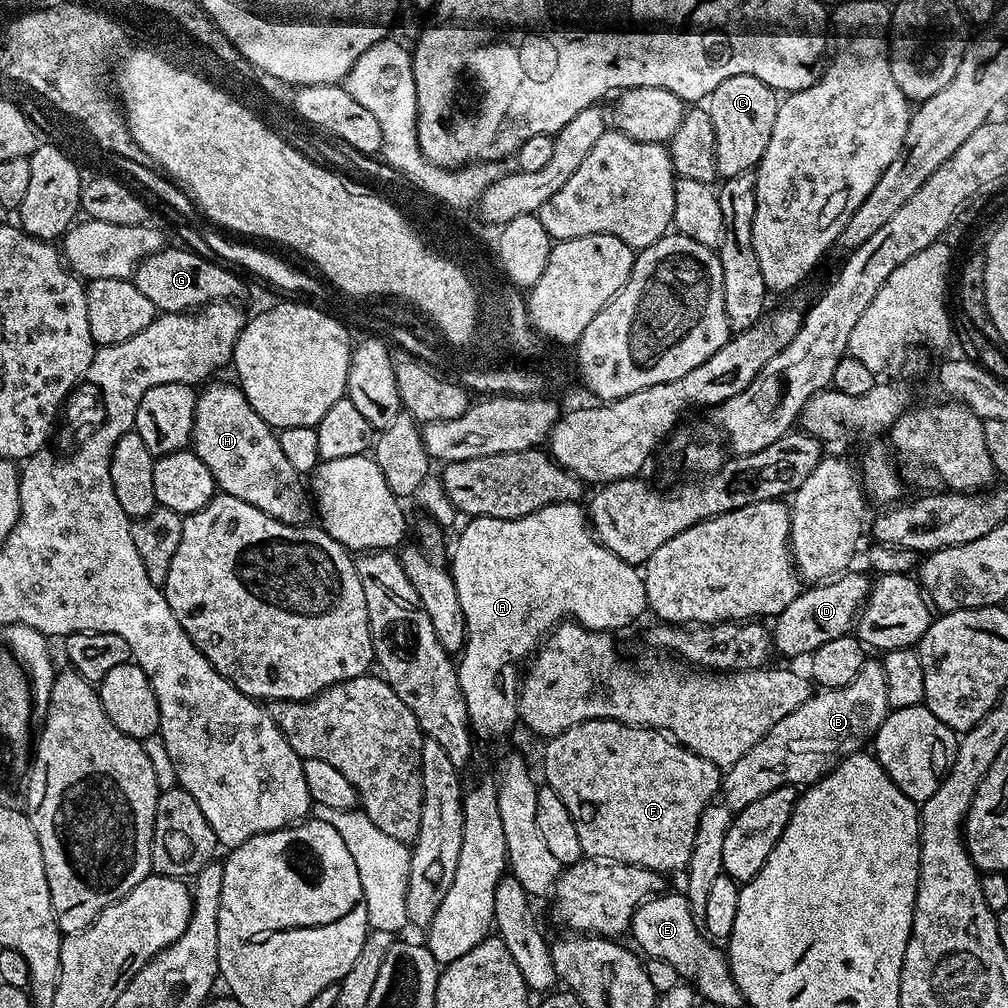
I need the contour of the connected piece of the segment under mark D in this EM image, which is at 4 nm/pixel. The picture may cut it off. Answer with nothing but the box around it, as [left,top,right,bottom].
[770,570,870,657]

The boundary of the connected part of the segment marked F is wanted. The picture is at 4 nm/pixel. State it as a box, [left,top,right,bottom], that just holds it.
[543,720,721,874]

